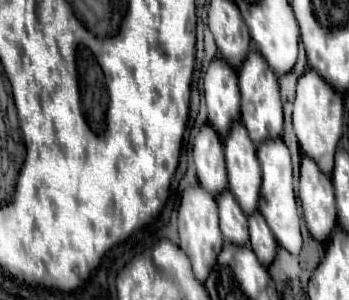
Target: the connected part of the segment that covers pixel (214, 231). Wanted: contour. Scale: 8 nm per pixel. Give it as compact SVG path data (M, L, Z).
M200 184L188 186L182 194L182 202L178 208L178 234L180 234L182 250L186 250L186 254L190 254L190 258L192 258L196 278L200 282L204 282L206 274L216 264L216 256L224 246L224 238L222 238L222 230L218 226L216 198L214 198L214 194L204 190Z

